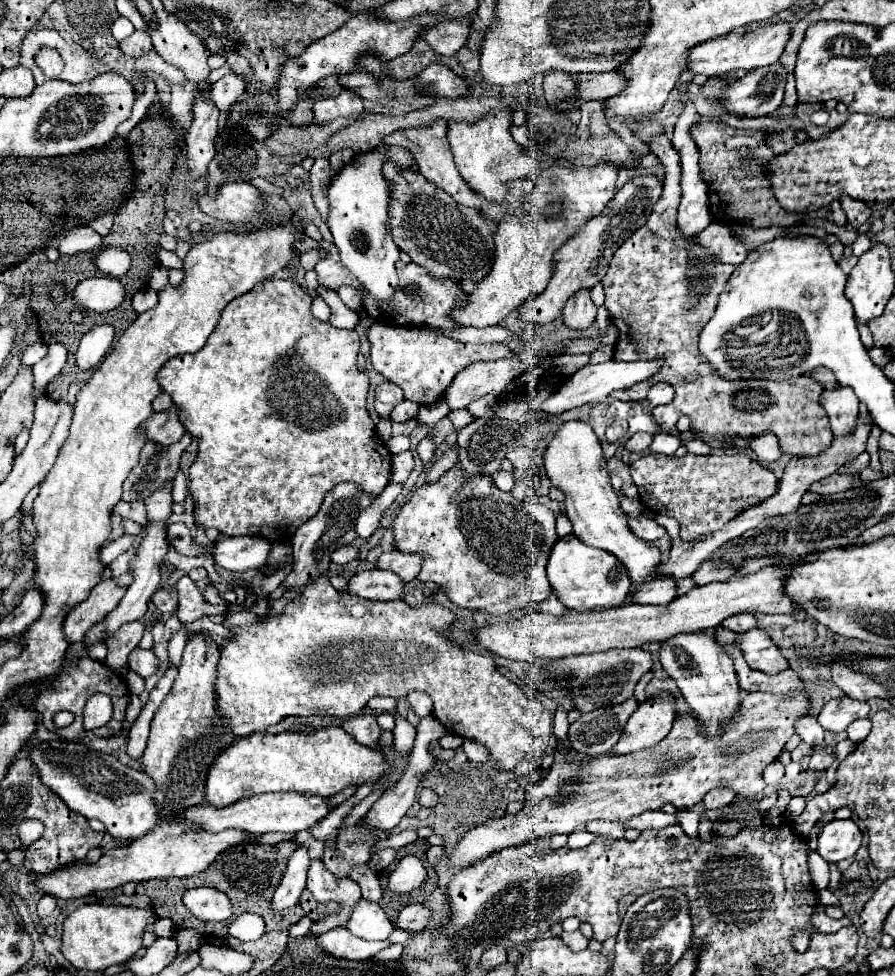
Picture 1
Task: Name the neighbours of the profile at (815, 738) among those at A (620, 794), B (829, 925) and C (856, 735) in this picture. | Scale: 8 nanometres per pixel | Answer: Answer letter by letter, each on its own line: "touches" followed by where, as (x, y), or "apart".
A: touches (796, 720)
B: apart
C: apart

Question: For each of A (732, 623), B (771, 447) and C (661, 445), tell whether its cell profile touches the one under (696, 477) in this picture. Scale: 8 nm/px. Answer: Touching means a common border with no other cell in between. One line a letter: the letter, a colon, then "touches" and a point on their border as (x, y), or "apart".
A: apart
B: touches (759, 460)
C: touches (660, 453)

